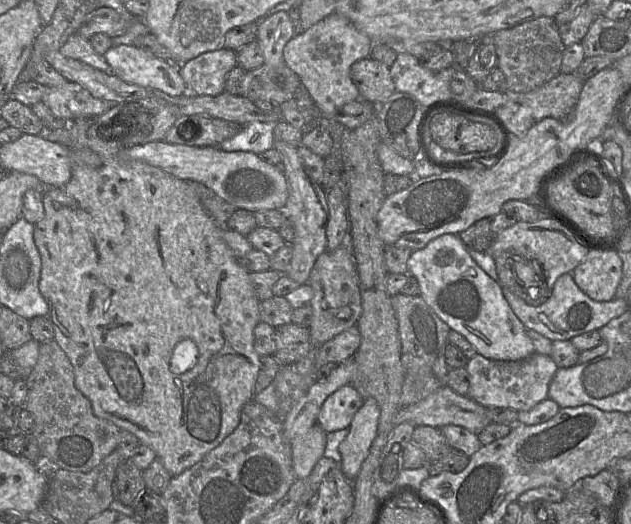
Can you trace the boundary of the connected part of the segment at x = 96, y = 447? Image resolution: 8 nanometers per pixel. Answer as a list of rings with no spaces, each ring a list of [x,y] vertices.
[[[55,340],[40,344],[37,362],[26,378],[26,385],[27,397],[23,408],[33,415],[32,435],[37,441],[40,455],[49,458],[59,469],[89,472],[116,449],[121,429],[94,414],[90,401],[76,389],[73,366]]]

